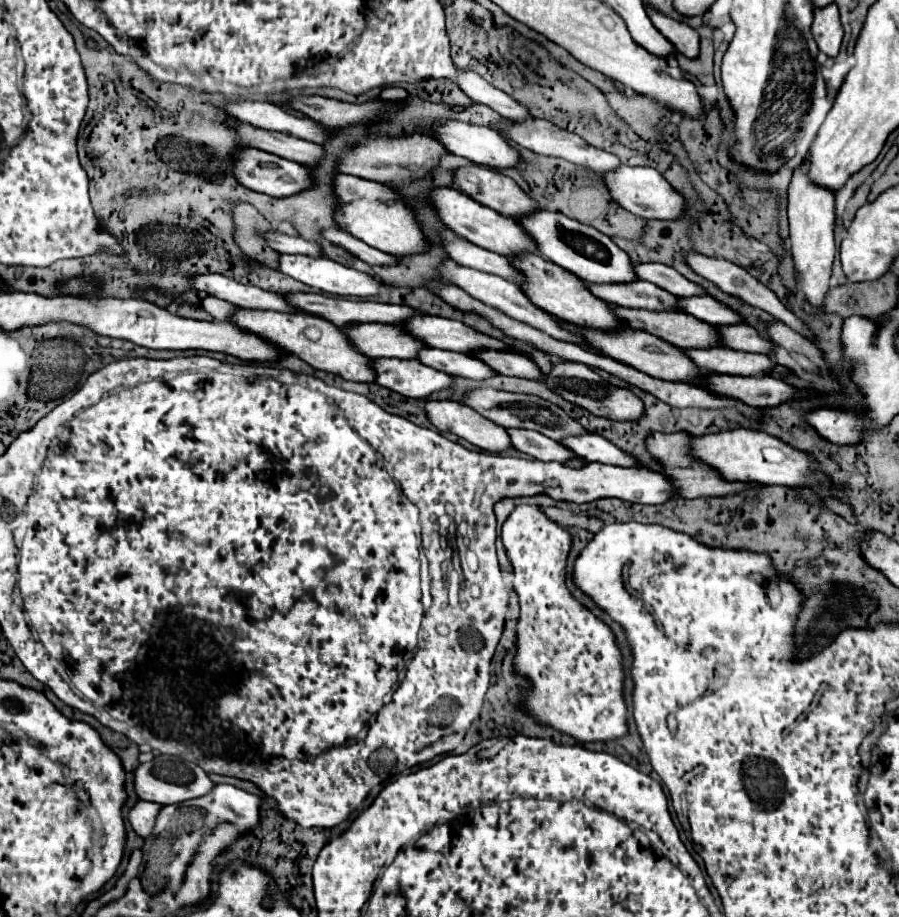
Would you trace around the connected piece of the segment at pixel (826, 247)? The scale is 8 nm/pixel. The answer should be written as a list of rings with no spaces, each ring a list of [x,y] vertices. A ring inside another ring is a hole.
[[[809,157],[795,167],[791,185],[787,189],[787,217],[791,235],[791,253],[797,273],[801,275],[801,287],[809,303],[821,307],[829,289],[831,265],[835,257],[835,193],[809,179]]]

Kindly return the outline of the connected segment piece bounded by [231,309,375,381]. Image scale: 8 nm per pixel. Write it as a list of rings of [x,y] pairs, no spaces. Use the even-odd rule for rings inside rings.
[[[239,309],[231,321],[235,321],[241,329],[247,329],[251,333],[261,333],[261,337],[267,337],[275,341],[275,345],[283,345],[287,353],[297,355],[299,359],[307,361],[311,367],[341,375],[349,381],[373,381],[375,369],[371,357],[357,351],[357,347],[349,341],[349,337],[335,325],[327,323],[319,317],[291,317],[285,313],[275,311],[257,311],[257,309]]]

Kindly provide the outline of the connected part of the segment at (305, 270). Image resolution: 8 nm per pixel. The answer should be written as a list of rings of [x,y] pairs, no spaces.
[[[281,255],[281,263],[279,263],[279,271],[301,281],[307,283],[319,291],[331,293],[331,295],[357,295],[357,297],[377,297],[381,293],[381,289],[385,287],[385,283],[377,277],[371,277],[367,273],[361,273],[357,269],[345,267],[337,261],[331,261],[327,257],[307,257],[307,255]]]

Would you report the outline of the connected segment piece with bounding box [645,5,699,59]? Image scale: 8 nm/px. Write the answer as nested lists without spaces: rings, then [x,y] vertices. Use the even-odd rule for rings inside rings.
[[[645,5],[645,11],[651,17],[653,25],[673,43],[673,47],[679,53],[683,53],[689,59],[697,57],[697,53],[699,53],[699,33],[695,29],[691,29],[687,23],[681,23],[681,21],[667,17],[659,9],[655,9],[653,5]]]

